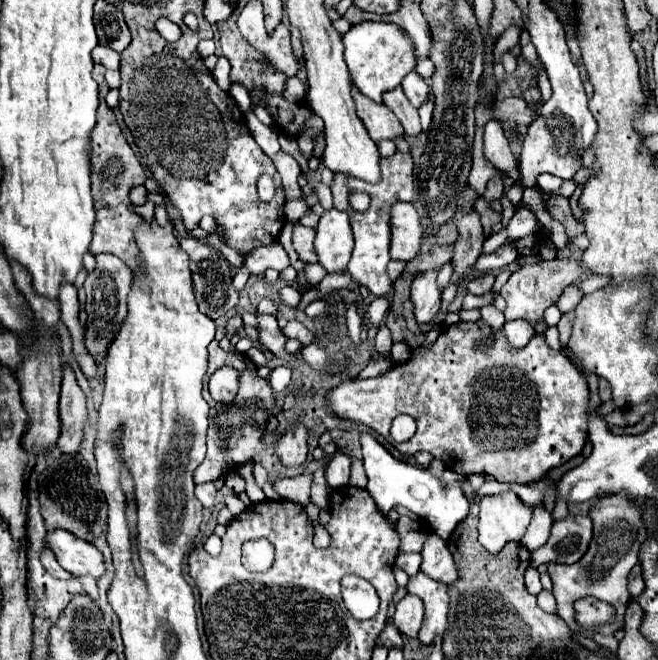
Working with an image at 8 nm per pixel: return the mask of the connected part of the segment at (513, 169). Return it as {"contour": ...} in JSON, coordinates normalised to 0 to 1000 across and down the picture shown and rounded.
{"contour":[[[749,180],[737,189],[734,229],[737,229],[737,238],[767,265],[789,265],[789,250],[777,232],[774,211],[771,211],[771,205],[764,205],[758,186]]]}

